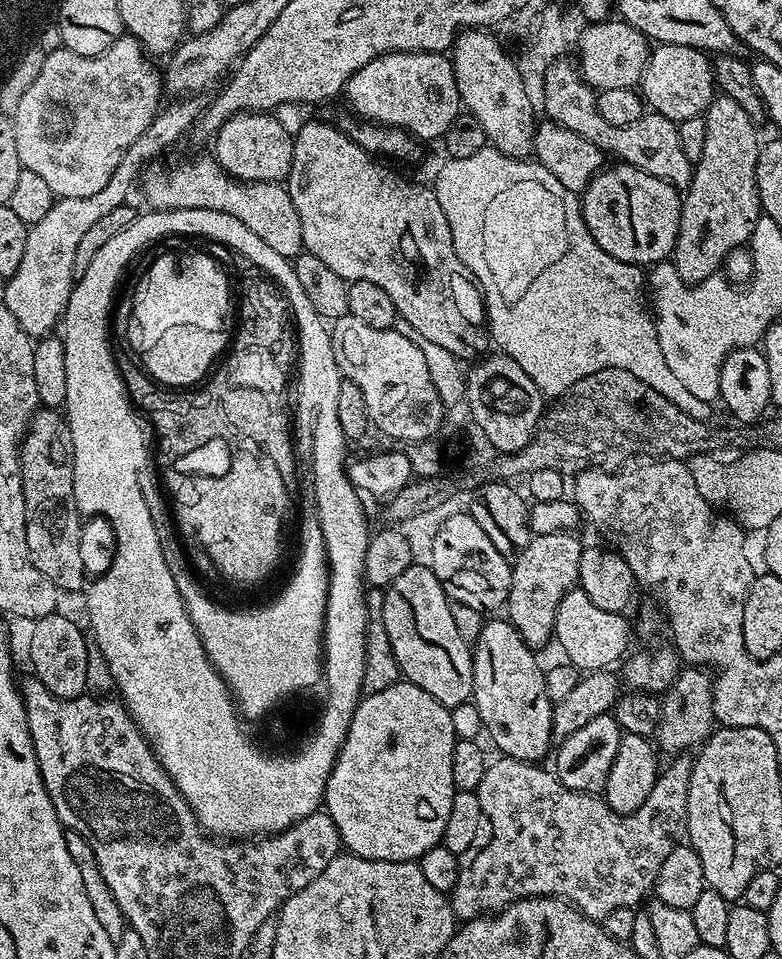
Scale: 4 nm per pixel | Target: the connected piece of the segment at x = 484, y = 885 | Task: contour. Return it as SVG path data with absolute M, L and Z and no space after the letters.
M680 754L663 765L662 771L656 777L654 782L654 790L650 790L650 798L646 798L646 802L642 802L642 806L638 806L638 810L634 810L628 816L619 816L618 813L612 811L608 801L599 795L591 792L575 792L565 786L561 780L556 777L555 771L548 772L536 762L526 760L510 760L507 758L496 758L500 760L492 760L489 763L486 774L482 778L479 788L475 794L480 800L480 805L484 811L484 818L487 827L492 827L492 837L488 840L485 848L477 847L461 863L460 873L458 874L458 882L454 886L454 890L450 893L452 902L452 913L456 916L457 921L467 922L475 920L477 916L491 914L500 911L508 904L513 904L516 900L525 900L531 896L555 896L557 900L567 900L579 910L583 916L589 916L591 920L602 922L606 918L606 914L610 914L610 910L618 910L619 908L636 908L639 900L644 895L651 893L656 887L656 879L658 878L658 870L662 870L662 862L666 862L670 850L674 850L677 844L681 843L682 837L685 835L688 827L688 787L690 786L690 774L692 773L693 757L688 754Z

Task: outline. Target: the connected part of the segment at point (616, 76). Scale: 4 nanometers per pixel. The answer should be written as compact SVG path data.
M619 18L589 23L581 31L578 45L580 75L593 90L636 88L648 65L650 42L634 26Z

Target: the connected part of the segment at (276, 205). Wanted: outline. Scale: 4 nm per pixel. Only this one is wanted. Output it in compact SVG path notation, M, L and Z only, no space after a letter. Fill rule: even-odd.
M215 155L196 156L189 164L158 164L152 162L142 173L144 196L153 209L158 208L205 208L222 210L222 214L234 214L238 222L244 223L266 246L271 246L277 254L289 258L300 255L302 242L302 218L294 210L287 187L283 183L249 182L235 180L224 167L218 163Z

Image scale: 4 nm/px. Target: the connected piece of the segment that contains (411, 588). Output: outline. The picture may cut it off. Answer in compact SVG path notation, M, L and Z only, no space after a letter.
M414 562L394 582L388 585L384 593L384 621L386 634L390 634L390 646L394 650L394 658L398 658L401 677L407 683L418 686L430 694L446 709L453 709L460 703L472 699L472 683L474 670L472 669L472 648L469 641L458 634L458 626L454 623L452 613L453 601L442 590L438 578L427 563Z

